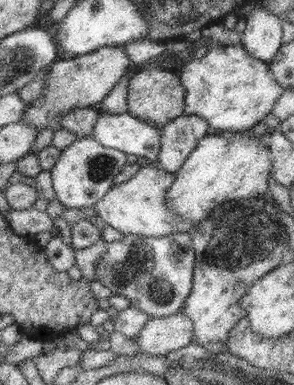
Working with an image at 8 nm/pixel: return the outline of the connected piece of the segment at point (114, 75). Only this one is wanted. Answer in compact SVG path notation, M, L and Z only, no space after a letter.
M123 45L102 46L93 52L73 56L72 59L52 63L42 95L37 101L28 104L20 118L21 124L31 124L37 130L55 127L53 116L75 112L77 108L94 107L111 92L119 79L131 66Z

